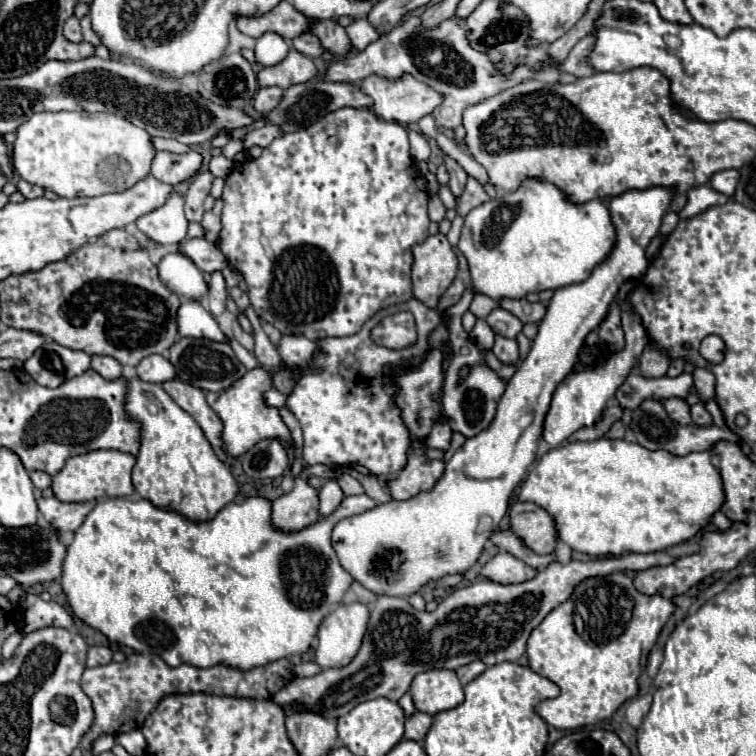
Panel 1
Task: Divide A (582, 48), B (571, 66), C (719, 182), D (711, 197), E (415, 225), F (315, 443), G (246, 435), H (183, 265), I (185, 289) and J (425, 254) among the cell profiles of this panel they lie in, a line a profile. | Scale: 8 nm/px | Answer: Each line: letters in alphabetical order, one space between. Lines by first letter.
A B
C
D
E
F
G
H I
J

